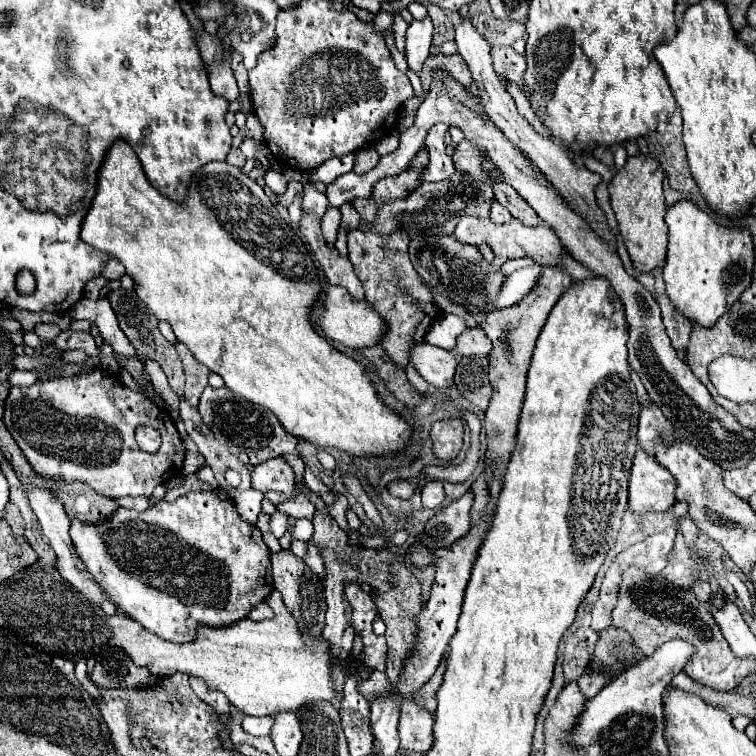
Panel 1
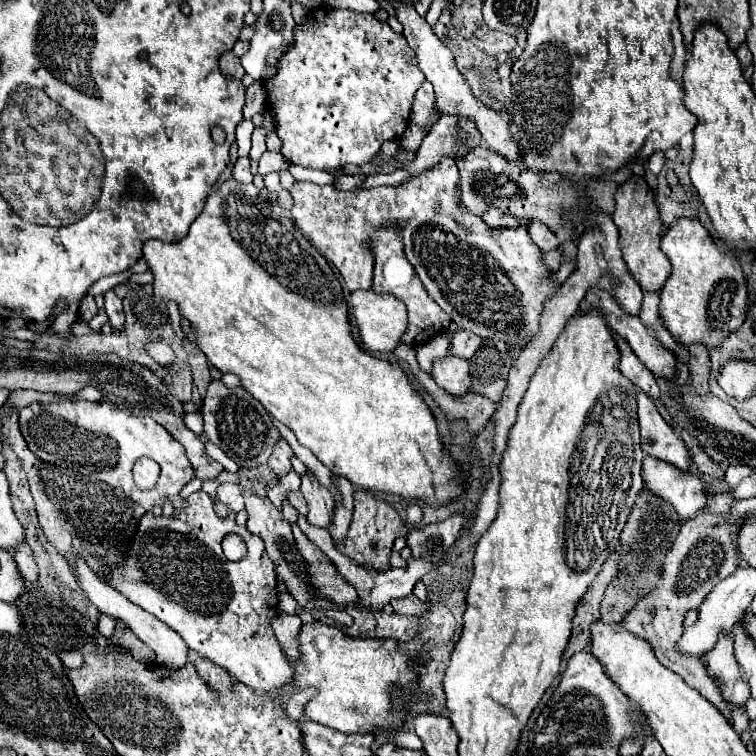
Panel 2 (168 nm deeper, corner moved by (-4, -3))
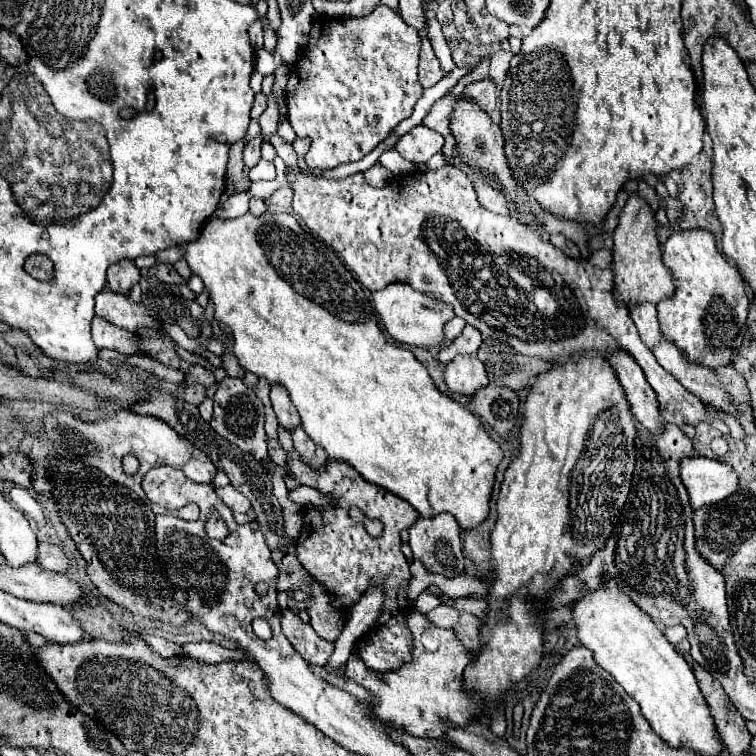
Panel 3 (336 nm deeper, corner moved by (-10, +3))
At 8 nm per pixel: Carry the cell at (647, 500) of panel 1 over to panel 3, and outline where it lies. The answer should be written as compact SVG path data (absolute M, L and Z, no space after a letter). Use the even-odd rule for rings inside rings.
M686 457L680 467L694 509L724 501L740 489L738 473L722 461L708 457Z

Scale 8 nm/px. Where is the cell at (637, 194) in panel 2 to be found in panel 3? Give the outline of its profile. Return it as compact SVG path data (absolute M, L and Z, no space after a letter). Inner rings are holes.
M632 195L620 213L620 225L614 231L614 261L612 261L612 273L614 273L614 295L616 299L630 307L644 301L658 303L666 297L672 297L674 283L670 277L670 271L662 263L660 245L656 239L658 223L654 219L654 211L646 205L644 199Z

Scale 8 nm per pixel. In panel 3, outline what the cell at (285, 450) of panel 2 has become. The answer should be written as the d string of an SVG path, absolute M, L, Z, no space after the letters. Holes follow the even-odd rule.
M274 385L270 391L270 399L272 399L272 407L276 411L278 423L282 427L286 427L288 431L292 431L296 425L300 425L300 415L296 411L296 407L292 405L288 391L282 385Z

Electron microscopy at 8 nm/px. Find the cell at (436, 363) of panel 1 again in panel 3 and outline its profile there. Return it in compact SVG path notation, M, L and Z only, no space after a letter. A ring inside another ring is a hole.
M476 355L456 357L450 365L446 365L444 377L450 391L466 395L466 397L474 395L478 389L488 385L486 367Z

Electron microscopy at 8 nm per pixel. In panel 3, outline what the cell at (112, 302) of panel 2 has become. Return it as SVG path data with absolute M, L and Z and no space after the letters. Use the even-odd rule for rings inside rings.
M132 259L118 261L108 269L108 287L116 293L128 293L130 287L140 281L140 271Z

